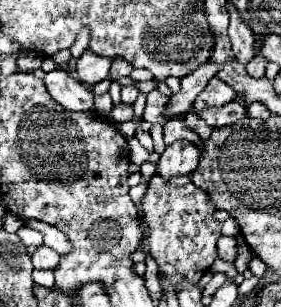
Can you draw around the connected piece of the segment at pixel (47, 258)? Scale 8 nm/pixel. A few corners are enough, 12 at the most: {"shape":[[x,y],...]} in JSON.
{"shape":[[47,245],[33,255],[35,269],[55,269],[57,253]]}

